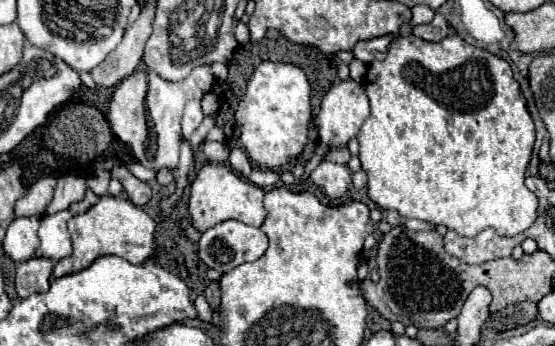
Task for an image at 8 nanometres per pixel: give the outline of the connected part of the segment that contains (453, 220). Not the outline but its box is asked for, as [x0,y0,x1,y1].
[358,34,538,238]

